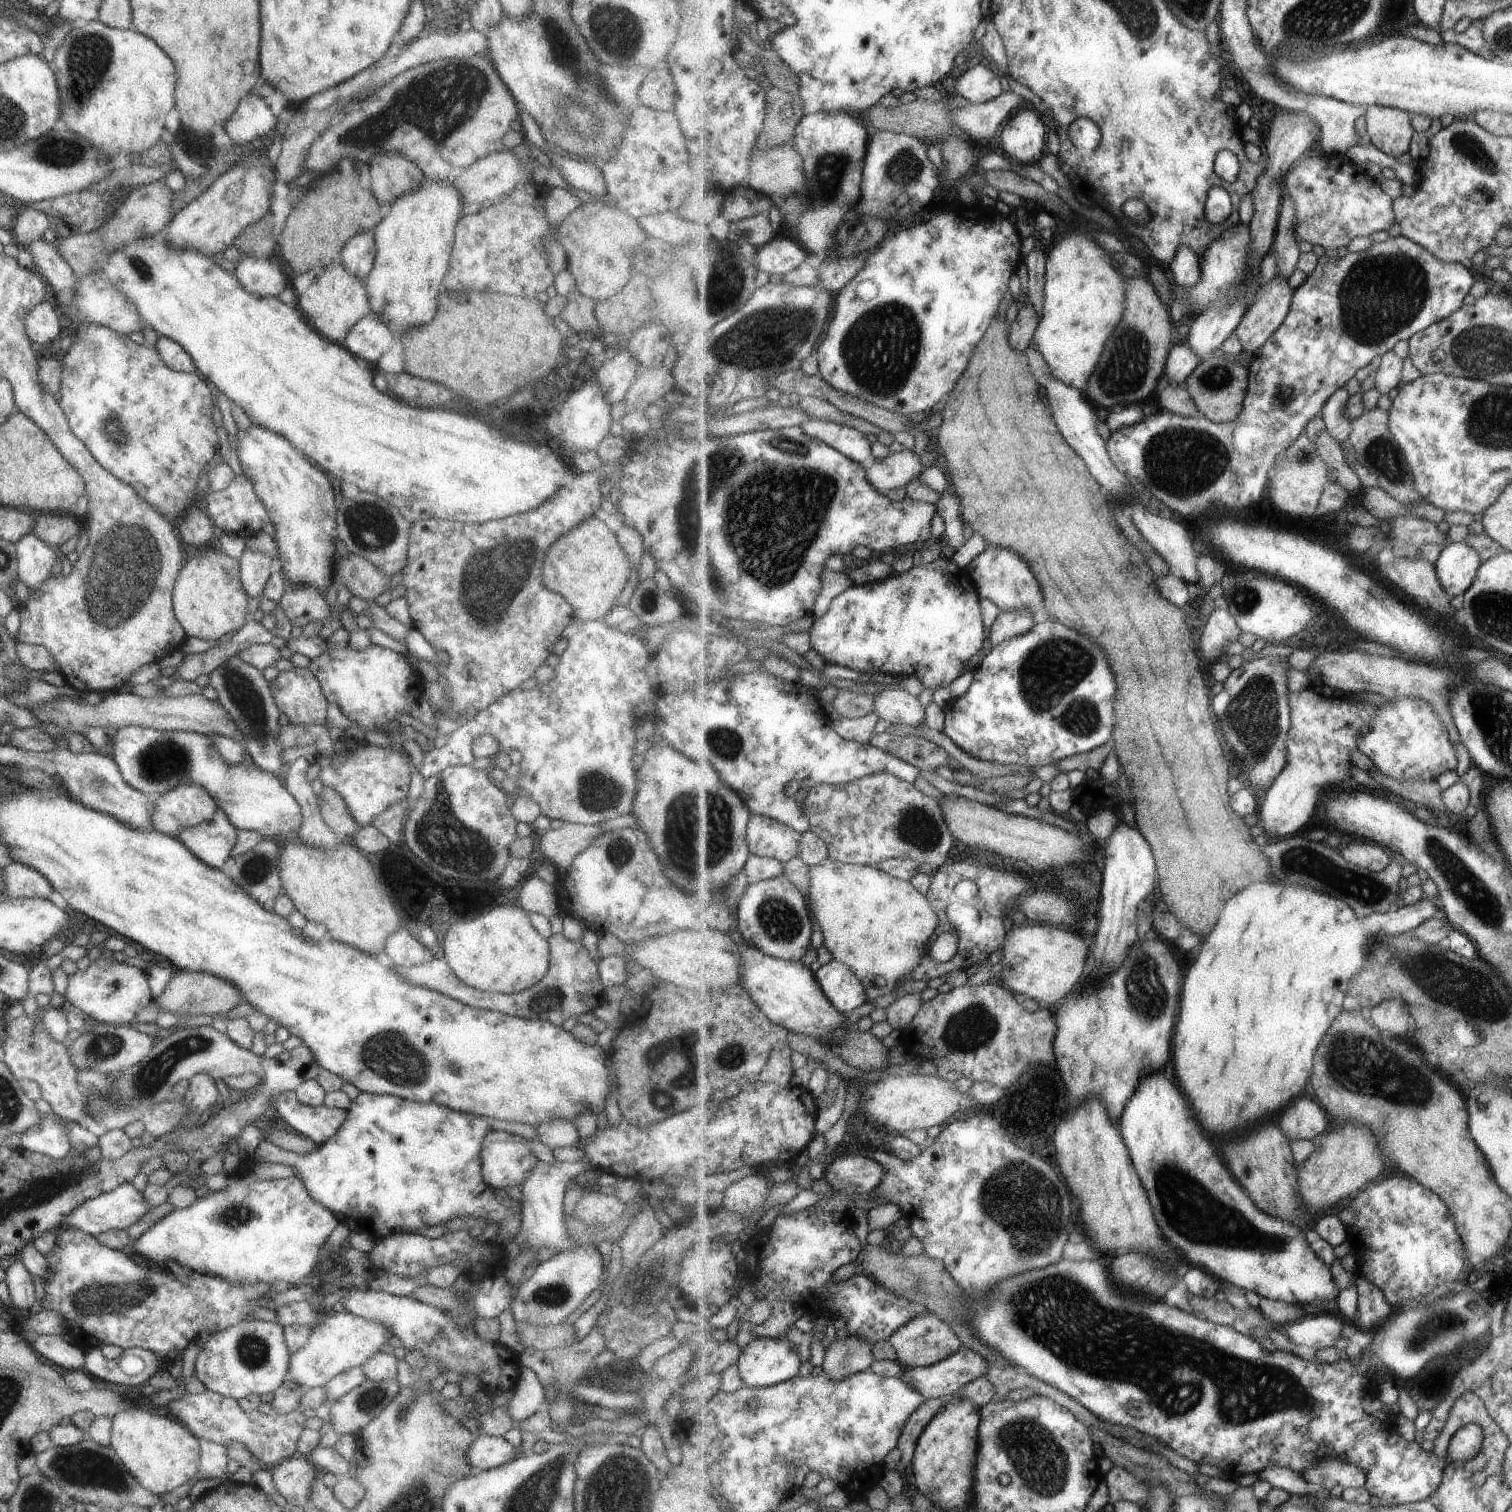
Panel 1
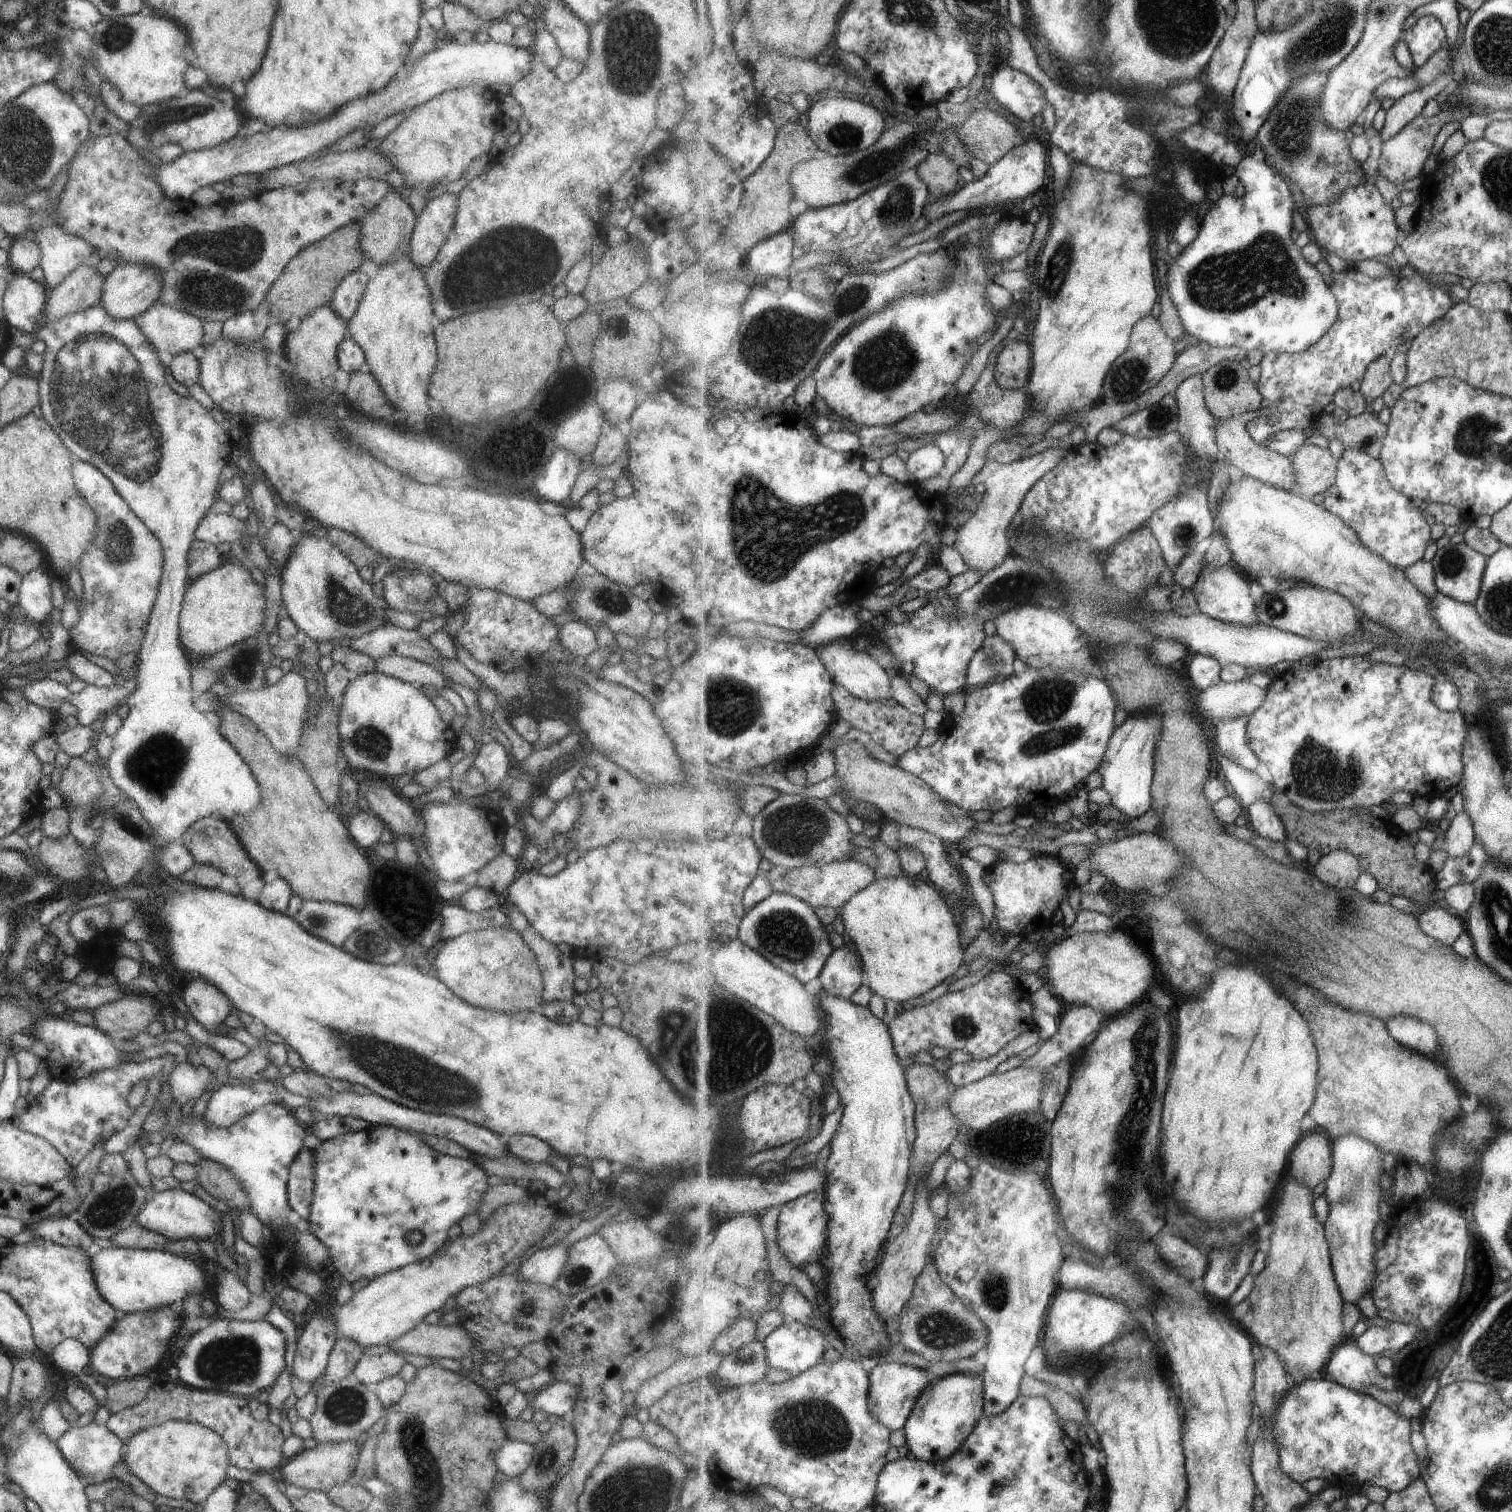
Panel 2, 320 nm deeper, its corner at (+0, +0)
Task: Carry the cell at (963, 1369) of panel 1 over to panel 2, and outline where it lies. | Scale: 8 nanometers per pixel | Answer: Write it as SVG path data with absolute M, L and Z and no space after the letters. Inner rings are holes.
M889 1362L879 1364L870 1371L871 1378L871 1416L875 1416L881 1424L885 1424L891 1432L903 1430L907 1420L912 1416L917 1400L921 1398L923 1390L931 1384L931 1375L927 1370L913 1366Z

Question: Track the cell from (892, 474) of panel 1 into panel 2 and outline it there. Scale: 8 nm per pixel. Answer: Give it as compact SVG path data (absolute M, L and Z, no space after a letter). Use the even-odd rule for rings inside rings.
M923 445L910 454L906 469L915 478L915 483L944 473L947 456L938 445Z

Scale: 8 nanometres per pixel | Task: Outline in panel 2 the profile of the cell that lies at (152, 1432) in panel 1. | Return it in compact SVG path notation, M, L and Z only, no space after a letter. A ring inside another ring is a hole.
M167 1420L139 1430L123 1440L119 1461L161 1500L185 1502L199 1507L207 1494L223 1483L227 1464L225 1442L215 1432L199 1424Z

